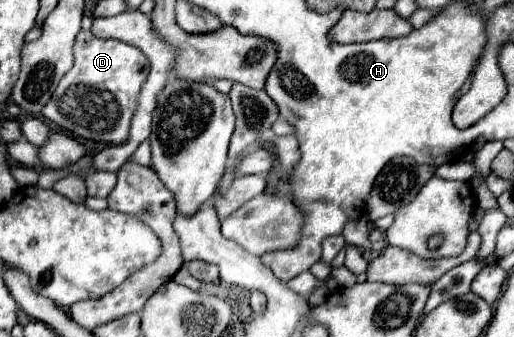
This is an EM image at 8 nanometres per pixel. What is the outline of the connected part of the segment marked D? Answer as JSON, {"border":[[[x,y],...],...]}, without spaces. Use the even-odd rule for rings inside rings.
{"border":[[[80,31],[74,43],[74,67],[62,77],[42,115],[72,135],[118,145],[128,139],[130,119],[138,105],[138,93],[150,71],[148,57],[118,39],[100,39]]]}

